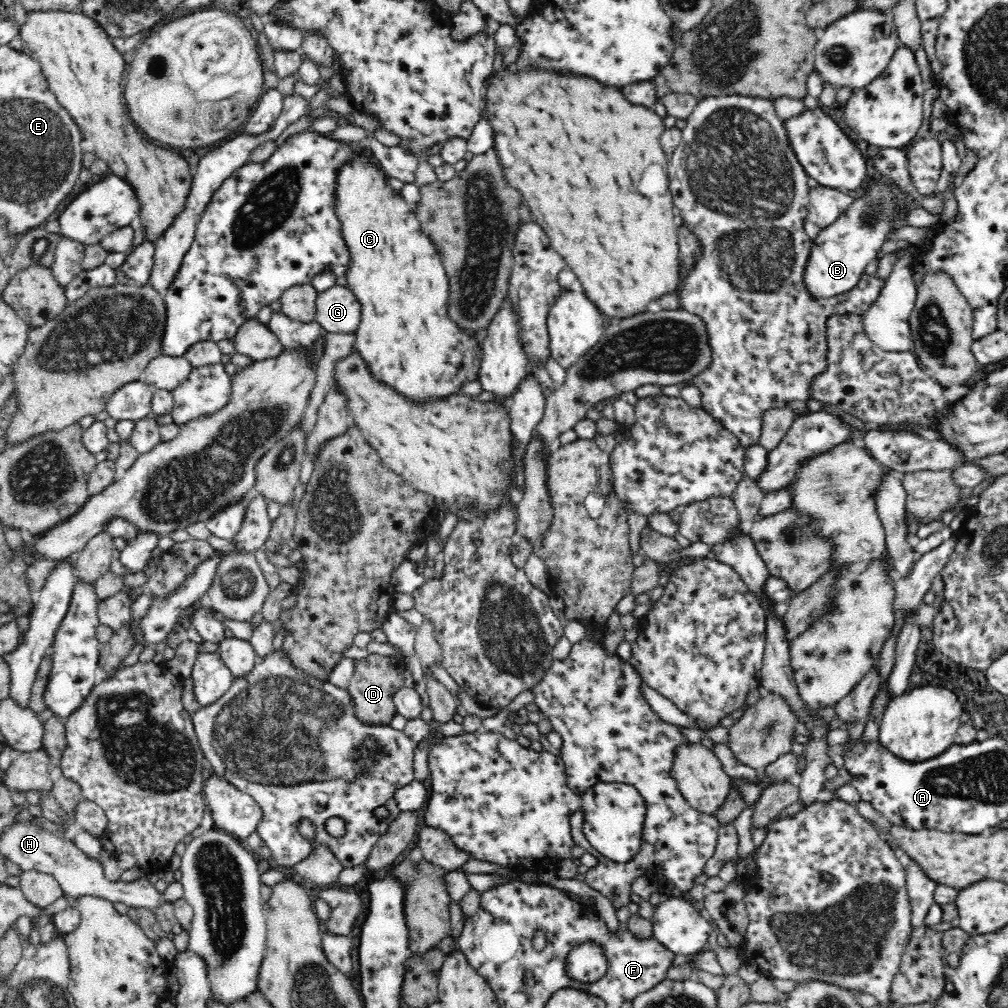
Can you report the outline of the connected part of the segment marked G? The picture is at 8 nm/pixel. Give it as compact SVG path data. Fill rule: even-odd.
M334 285L317 294L315 323L324 333L355 335L360 327L362 303L347 287Z

